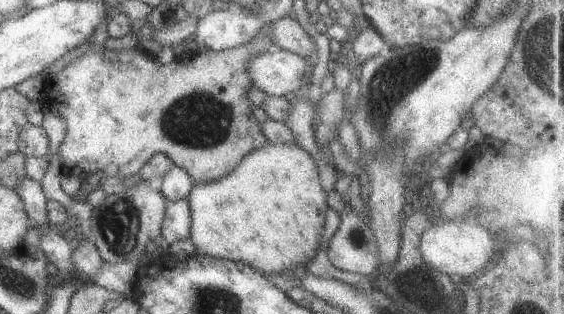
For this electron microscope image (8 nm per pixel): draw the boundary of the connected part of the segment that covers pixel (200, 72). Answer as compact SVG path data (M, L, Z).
M270 23L264 24L262 30L258 30L258 34L242 44L242 46L236 46L236 48L230 48L222 51L212 51L206 49L206 52L200 52L200 54L186 54L186 60L172 60L168 64L158 64L151 61L150 55L143 52L137 45L130 48L121 48L121 49L110 49L103 48L97 52L90 53L85 52L80 54L78 58L72 60L69 64L66 64L62 70L57 72L56 75L52 78L48 77L48 82L46 81L45 87L42 88L41 96L42 99L47 102L48 108L52 112L56 112L58 116L62 117L64 124L66 124L66 130L64 138L60 142L59 148L57 149L58 154L60 155L59 162L62 166L63 174L76 174L80 178L81 182L84 181L84 178L92 172L104 173L105 176L99 177L99 180L108 176L116 175L125 179L136 175L138 170L144 165L144 162L152 156L152 154L164 154L175 166L180 166L182 170L186 170L186 174L190 176L190 179L193 183L196 182L208 182L208 180L214 180L214 178L220 178L224 174L228 174L244 154L248 154L250 150L266 144L267 140L264 138L264 134L260 132L260 128L257 128L257 122L252 115L251 100L246 98L244 90L249 90L248 94L250 95L250 89L252 82L246 74L246 64L248 60L258 52L262 47L270 46L274 47L270 43L270 36L268 36L268 28L270 28Z

